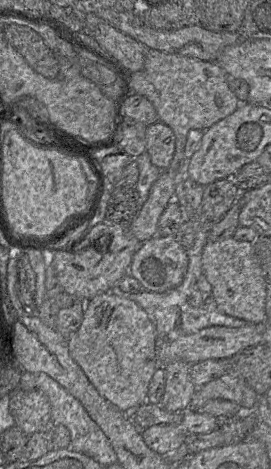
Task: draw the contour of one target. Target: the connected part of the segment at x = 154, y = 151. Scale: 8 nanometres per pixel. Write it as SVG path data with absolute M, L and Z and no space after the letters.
M158 121L147 126L146 152L161 171L167 170L175 151L175 135L165 123Z

